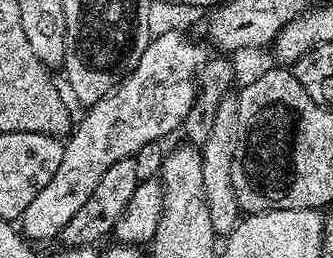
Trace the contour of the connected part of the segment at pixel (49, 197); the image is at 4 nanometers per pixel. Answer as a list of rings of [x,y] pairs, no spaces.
[[[164,32],[153,35],[152,41],[146,46],[146,50],[142,54],[142,58],[138,62],[138,66],[134,66],[134,70],[124,78],[123,82],[117,87],[116,91],[111,96],[106,96],[97,104],[91,105],[87,109],[88,112],[84,117],[79,117],[78,125],[72,130],[67,137],[66,147],[62,154],[62,162],[58,162],[58,170],[54,173],[54,178],[47,186],[38,194],[38,198],[34,198],[34,202],[30,202],[30,206],[24,211],[22,217],[22,232],[29,241],[37,242],[36,240],[52,240],[63,233],[65,226],[70,222],[70,218],[74,218],[74,214],[78,214],[78,210],[82,210],[82,206],[86,206],[86,202],[94,194],[96,187],[102,182],[102,176],[106,174],[106,170],[110,170],[110,166],[114,166],[114,162],[119,160],[129,159],[133,154],[140,152],[147,144],[154,144],[163,141],[163,136],[168,136],[172,131],[179,129],[183,125],[186,114],[190,114],[190,106],[195,102],[198,95],[198,77],[204,67],[210,60],[210,54],[200,44],[195,44],[192,40],[187,40],[178,32]]]

